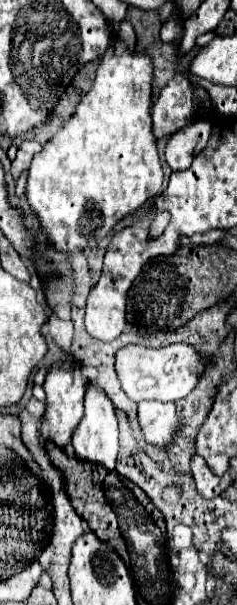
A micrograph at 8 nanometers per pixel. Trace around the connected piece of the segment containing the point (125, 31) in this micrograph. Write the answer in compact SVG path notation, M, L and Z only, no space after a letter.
M123 19L123 21L121 21L121 25L119 25L119 39L127 45L127 49L129 49L129 51L133 51L133 49L135 49L135 45L137 45L135 29L133 29L133 25L131 25L127 19Z

